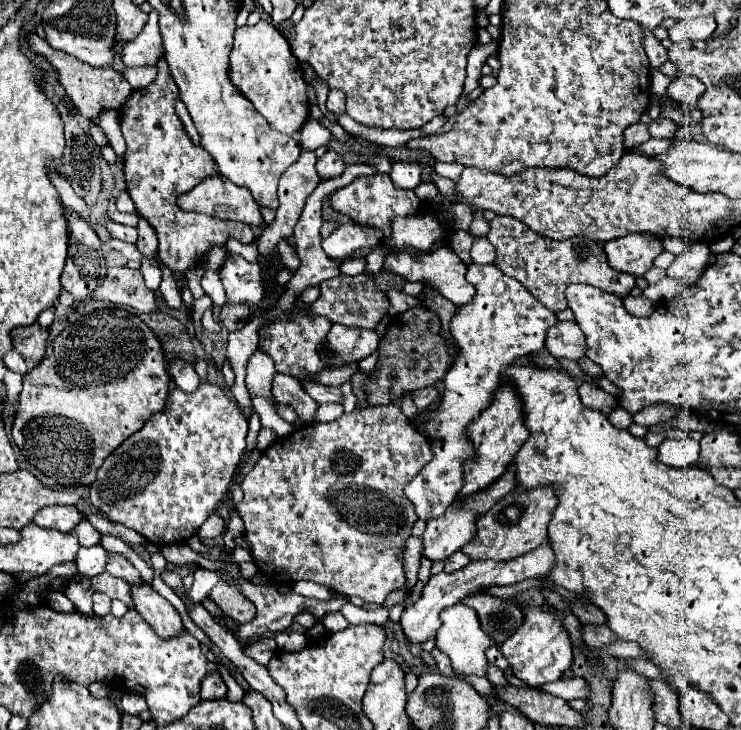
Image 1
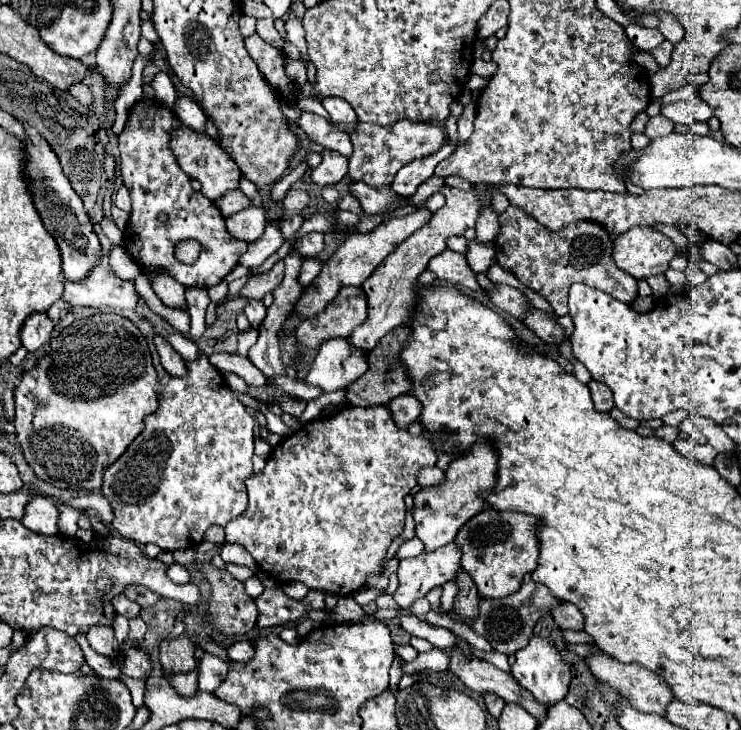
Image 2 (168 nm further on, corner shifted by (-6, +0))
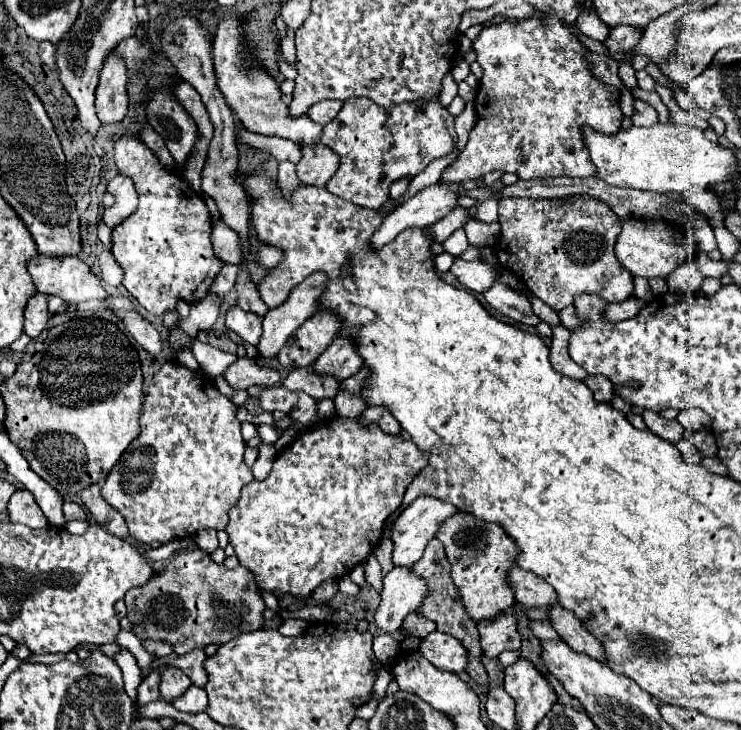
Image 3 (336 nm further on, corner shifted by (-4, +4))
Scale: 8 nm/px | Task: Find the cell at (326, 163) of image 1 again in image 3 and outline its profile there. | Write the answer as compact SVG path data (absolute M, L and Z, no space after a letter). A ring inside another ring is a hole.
M317 144L311 148L303 148L303 158L297 164L297 176L307 186L325 188L327 180L337 172L337 166L339 156L331 148Z

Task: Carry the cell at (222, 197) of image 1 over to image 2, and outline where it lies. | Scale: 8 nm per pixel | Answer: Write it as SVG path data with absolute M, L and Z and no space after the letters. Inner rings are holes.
M179 124L177 128L173 128L171 132L171 142L169 142L179 166L187 172L187 176L195 178L201 182L201 194L207 196L209 200L217 200L221 194L225 194L231 188L239 188L239 178L241 178L241 170L237 168L237 164L233 162L233 158L223 152L223 148L209 138L203 132L195 132L183 124Z

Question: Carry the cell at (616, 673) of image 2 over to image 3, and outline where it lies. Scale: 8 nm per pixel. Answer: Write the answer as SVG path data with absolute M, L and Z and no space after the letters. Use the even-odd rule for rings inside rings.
M557 606L551 608L551 624L553 628L561 634L561 638L577 652L583 652L599 662L607 662L605 650L599 644L599 640L595 640L595 636L591 636L591 632L587 632L583 628L583 624L579 624L579 620L575 618L573 612L565 612L565 608Z

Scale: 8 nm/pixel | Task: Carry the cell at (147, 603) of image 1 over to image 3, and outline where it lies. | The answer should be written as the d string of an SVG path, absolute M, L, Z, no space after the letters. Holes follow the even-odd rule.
M161 666L161 698L171 702L177 696L181 696L191 684L187 684L189 676L173 666Z

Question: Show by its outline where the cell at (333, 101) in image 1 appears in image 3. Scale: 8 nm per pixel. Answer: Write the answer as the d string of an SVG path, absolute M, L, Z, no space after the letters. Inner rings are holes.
M323 100L323 102L319 102L319 104L313 104L307 114L309 114L311 120L315 120L317 124L327 126L327 124L337 116L337 112L341 110L341 106L343 106L341 100Z

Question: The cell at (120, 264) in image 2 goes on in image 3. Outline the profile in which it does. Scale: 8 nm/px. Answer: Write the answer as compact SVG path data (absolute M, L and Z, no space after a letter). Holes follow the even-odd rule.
M103 250L99 254L99 266L101 266L101 280L103 284L113 290L117 286L121 286L123 282L123 268L119 266L119 262L113 258L113 252L111 250Z

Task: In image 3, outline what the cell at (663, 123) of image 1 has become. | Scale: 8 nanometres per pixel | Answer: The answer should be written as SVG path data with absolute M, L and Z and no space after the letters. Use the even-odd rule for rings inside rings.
M635 100L635 114L631 120L635 126L653 126L659 122L659 114L653 106L649 106L641 100Z

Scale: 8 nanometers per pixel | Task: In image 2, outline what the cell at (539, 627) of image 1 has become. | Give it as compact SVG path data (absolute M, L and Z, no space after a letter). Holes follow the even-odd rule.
M531 636L531 642L523 650L519 650L515 656L517 656L517 660L511 666L511 676L525 690L529 690L539 704L553 706L555 702L561 702L567 696L569 682L571 682L571 672L569 672L569 666L563 664L561 654L555 650L551 640L539 638L539 636Z

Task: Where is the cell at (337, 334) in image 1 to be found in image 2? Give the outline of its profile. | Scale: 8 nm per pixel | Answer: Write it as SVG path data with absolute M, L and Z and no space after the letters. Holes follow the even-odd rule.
M333 338L327 344L321 344L313 368L303 378L303 382L321 388L327 394L347 388L365 372L367 354L357 348L351 348L345 338Z

